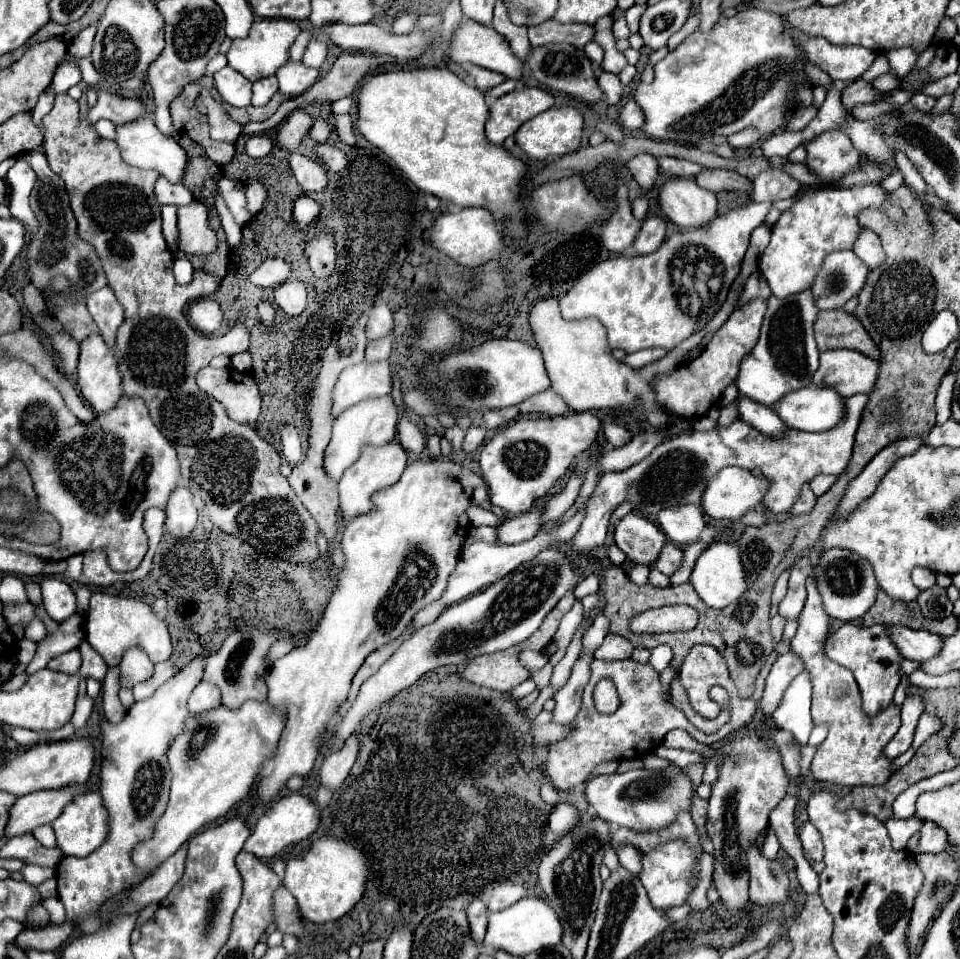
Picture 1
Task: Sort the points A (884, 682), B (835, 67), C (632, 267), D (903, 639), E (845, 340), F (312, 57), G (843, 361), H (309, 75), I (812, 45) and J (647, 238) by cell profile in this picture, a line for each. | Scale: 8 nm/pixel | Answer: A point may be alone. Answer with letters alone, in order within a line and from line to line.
A
B I
C
D
E
F
G
H
J

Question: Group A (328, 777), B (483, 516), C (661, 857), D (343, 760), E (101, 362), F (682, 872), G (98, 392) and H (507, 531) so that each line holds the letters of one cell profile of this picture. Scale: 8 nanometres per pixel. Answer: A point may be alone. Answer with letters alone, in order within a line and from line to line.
A D
B
C F
E G
H

